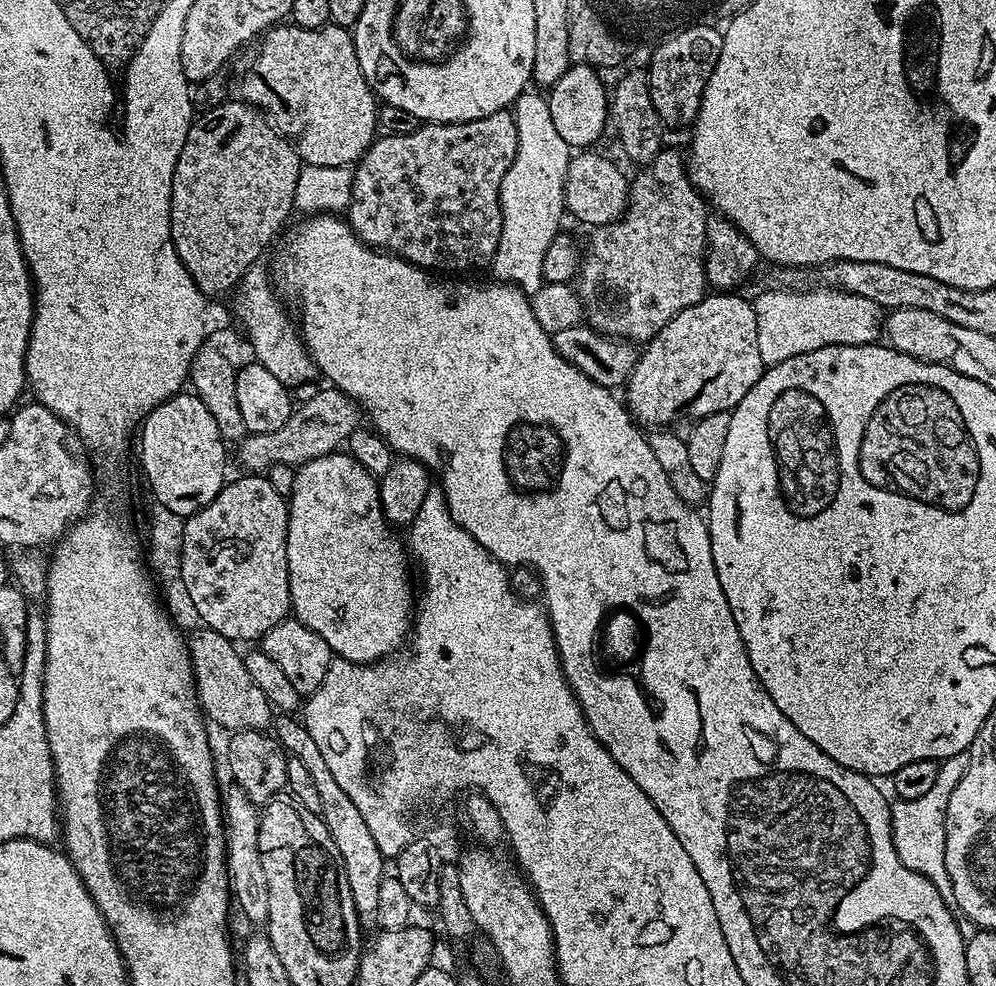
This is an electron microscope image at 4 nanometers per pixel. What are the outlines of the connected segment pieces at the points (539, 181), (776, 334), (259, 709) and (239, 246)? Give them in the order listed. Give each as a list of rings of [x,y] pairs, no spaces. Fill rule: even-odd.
[[[526,90],[514,105],[518,148],[506,178],[500,187],[500,210],[502,214],[502,234],[498,238],[498,250],[494,254],[490,271],[497,281],[521,288],[526,294],[540,289],[542,278],[542,258],[546,249],[561,231],[560,219],[565,219],[564,179],[570,159],[570,149],[566,138],[558,134],[554,118],[550,118],[547,95]]]
[[[815,287],[808,288],[805,292],[787,292],[784,288],[776,288],[773,292],[760,292],[754,296],[752,309],[758,322],[758,354],[762,354],[765,366],[786,362],[786,358],[794,358],[794,354],[806,354],[822,346],[874,344],[881,339],[882,310],[874,302],[870,302],[870,298],[862,298],[858,294],[850,294],[837,288]]]
[[[203,626],[197,629],[192,637],[187,637],[186,643],[188,655],[192,658],[196,699],[203,715],[211,723],[213,720],[232,732],[267,729],[273,723],[274,709],[266,694],[258,690],[254,678],[250,678],[243,655],[239,651],[236,653],[237,645],[222,632]]]
[[[228,98],[215,106],[209,107],[207,109],[208,117],[197,115],[193,119],[190,130],[186,134],[186,142],[182,142],[182,154],[178,154],[178,162],[176,163],[174,178],[172,179],[170,230],[172,231],[174,250],[178,250],[178,258],[182,258],[182,266],[186,266],[186,270],[190,274],[190,278],[194,278],[198,290],[213,298],[223,297],[223,292],[231,293],[235,289],[240,279],[259,261],[256,259],[271,246],[272,239],[279,234],[280,227],[287,222],[288,215],[293,215],[298,174],[302,167],[300,155],[296,153],[292,141],[281,136],[259,108],[245,104],[243,99],[235,99],[231,100],[231,98]]]

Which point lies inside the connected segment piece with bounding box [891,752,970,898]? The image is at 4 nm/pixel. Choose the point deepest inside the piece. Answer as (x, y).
(918, 832)

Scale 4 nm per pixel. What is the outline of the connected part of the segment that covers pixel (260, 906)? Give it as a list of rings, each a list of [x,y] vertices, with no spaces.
[[[232,786],[229,787],[229,792],[226,792],[222,798],[222,815],[224,818],[224,848],[228,858],[228,885],[230,887],[230,896],[234,901],[235,907],[236,904],[240,907],[240,912],[249,920],[252,924],[260,924],[260,926],[267,925],[268,915],[270,914],[270,889],[266,887],[266,873],[262,870],[262,854],[258,850],[258,830],[260,829],[260,813],[261,809],[257,805],[253,804],[252,799],[238,787]]]

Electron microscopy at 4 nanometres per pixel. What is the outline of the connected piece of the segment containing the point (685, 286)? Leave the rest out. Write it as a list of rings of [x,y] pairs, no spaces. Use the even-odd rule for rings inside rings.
[[[661,147],[660,153],[637,172],[640,173],[631,177],[628,186],[628,207],[623,216],[591,229],[592,237],[588,240],[588,248],[586,244],[586,255],[574,287],[580,293],[582,316],[589,328],[618,340],[647,342],[656,337],[666,322],[706,295],[704,243],[709,213],[704,212],[705,197],[697,192],[688,177],[685,157],[681,153],[679,156],[674,149]]]

